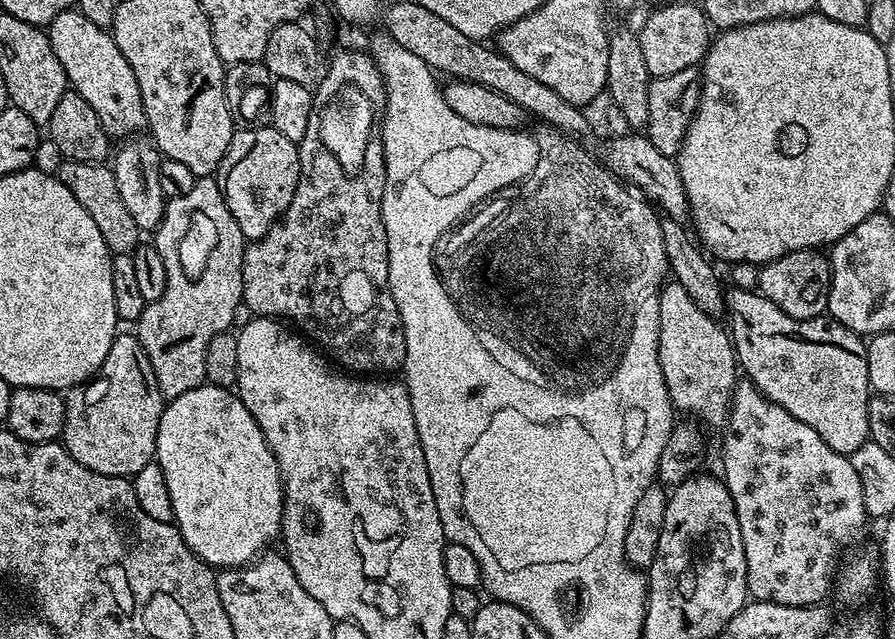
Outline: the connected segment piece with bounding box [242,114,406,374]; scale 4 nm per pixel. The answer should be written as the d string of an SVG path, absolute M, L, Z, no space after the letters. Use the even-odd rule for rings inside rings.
M313 114L310 118L310 126L306 126L306 134L300 139L298 145L300 149L300 181L294 190L294 198L290 202L290 206L286 206L286 210L274 222L274 226L270 226L270 230L262 239L251 241L245 247L244 261L242 262L242 286L244 287L242 304L245 309L249 308L252 311L251 315L253 317L266 316L279 318L284 322L291 322L313 345L323 349L341 369L347 370L349 373L392 374L395 373L392 372L395 368L397 371L404 367L406 338L404 337L402 318L398 314L398 306L394 302L392 291L388 285L388 243L386 242L386 230L384 229L384 215L380 209L380 203L384 197L384 183L386 182L384 143L380 135L372 134L366 146L364 164L361 165L358 172L349 174L345 172L334 154L323 144L323 140L320 137L321 123L322 118L319 114Z

